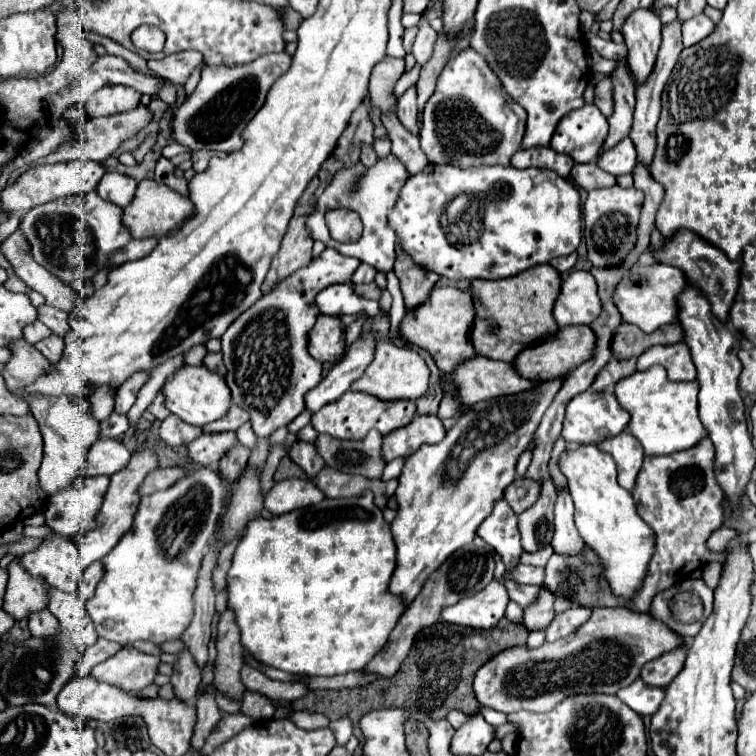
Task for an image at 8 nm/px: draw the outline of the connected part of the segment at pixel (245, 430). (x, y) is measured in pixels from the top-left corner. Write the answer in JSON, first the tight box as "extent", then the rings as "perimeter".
{"extent":[236,420,256,450],"perimeter":[[[250,420],[244,422],[244,424],[236,430],[236,436],[238,436],[238,440],[244,442],[250,450],[254,448],[254,444],[256,444],[256,434],[254,434],[254,430],[252,430],[252,422],[250,422]]]}

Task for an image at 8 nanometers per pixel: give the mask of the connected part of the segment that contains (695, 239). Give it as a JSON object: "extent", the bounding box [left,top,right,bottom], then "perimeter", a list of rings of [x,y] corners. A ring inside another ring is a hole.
{"extent":[652,230,742,322],"perimeter":[[[676,230],[676,234],[672,234],[670,238],[664,238],[664,246],[658,252],[652,252],[652,256],[658,262],[678,266],[688,276],[688,282],[692,282],[694,286],[704,290],[704,294],[710,298],[712,312],[716,314],[716,318],[726,322],[730,306],[732,306],[736,290],[738,290],[742,260],[728,260],[728,256],[720,248],[708,244],[708,240],[704,240],[702,236],[698,236],[690,230]]]}

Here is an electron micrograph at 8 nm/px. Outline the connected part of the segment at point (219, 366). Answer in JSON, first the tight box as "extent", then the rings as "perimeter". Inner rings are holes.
{"extent":[204,352,227,374],"perimeter":[[[216,352],[216,354],[206,354],[204,364],[206,364],[210,370],[216,370],[216,372],[220,372],[220,374],[227,373],[226,367],[222,364],[222,354],[220,354],[220,352]]]}

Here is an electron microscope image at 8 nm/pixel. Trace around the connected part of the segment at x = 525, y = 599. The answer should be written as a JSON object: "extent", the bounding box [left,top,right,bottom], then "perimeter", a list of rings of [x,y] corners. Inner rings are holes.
{"extent":[506,582,542,610],"perimeter":[[[506,582],[506,590],[508,590],[510,600],[518,602],[526,610],[528,606],[536,604],[542,586],[522,586],[522,584],[516,584],[516,582]]]}

